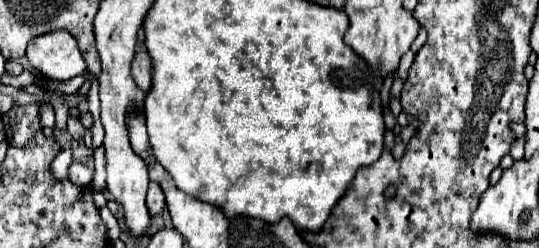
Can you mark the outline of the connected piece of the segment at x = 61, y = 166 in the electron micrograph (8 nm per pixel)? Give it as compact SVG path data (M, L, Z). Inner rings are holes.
M62 150L54 162L52 162L52 170L58 178L66 178L68 170L72 162L72 152L70 150Z

